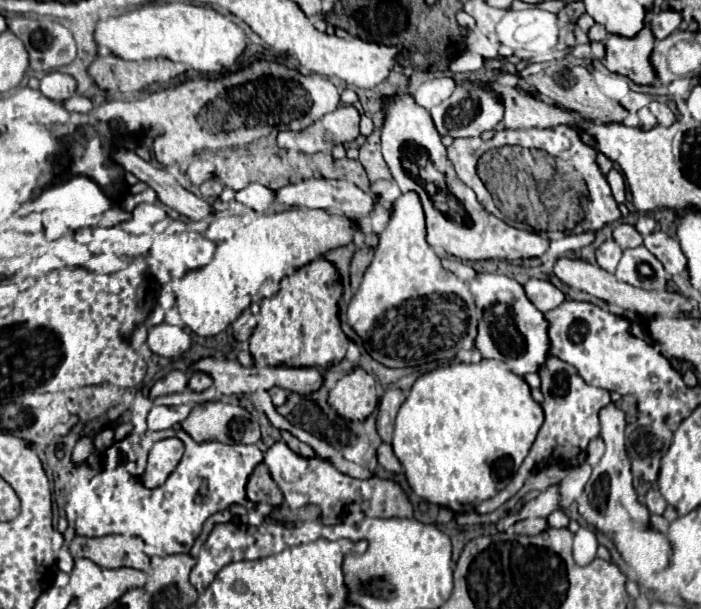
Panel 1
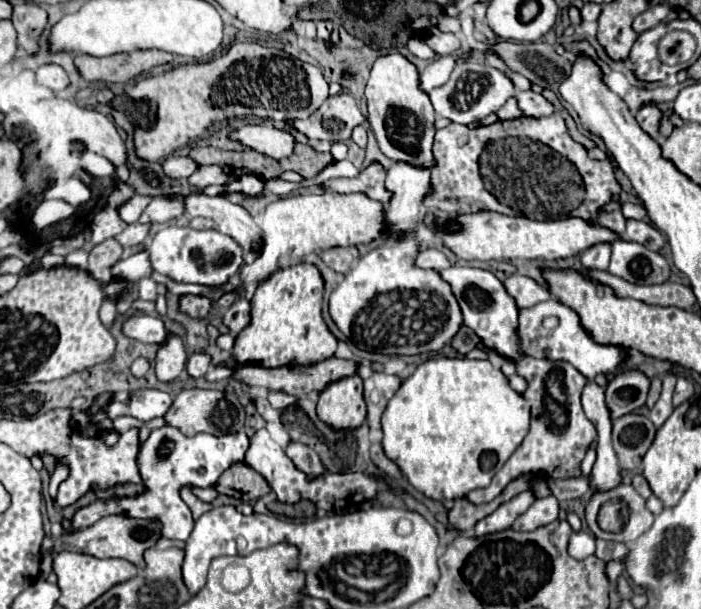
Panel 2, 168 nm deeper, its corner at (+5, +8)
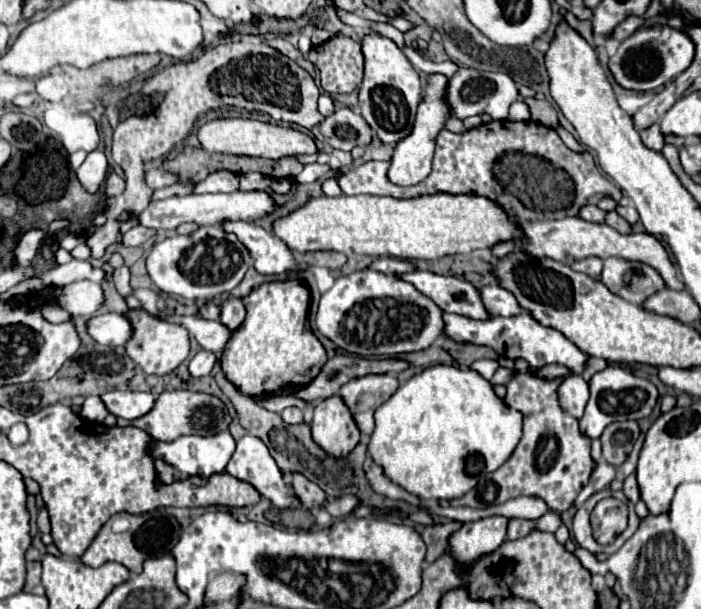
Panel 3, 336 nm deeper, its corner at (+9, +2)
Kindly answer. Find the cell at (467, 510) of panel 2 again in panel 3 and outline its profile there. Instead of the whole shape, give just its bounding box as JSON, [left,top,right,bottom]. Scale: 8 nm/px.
[421,522,459,562]

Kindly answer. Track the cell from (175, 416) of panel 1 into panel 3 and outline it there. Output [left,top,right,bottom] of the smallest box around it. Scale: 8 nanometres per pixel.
[99,390,155,420]

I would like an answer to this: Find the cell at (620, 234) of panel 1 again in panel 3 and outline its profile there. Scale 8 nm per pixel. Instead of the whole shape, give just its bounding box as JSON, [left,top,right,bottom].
[579,204,605,222]

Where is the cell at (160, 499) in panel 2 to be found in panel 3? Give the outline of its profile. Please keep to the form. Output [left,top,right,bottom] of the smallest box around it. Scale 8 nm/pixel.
[153,432,235,476]

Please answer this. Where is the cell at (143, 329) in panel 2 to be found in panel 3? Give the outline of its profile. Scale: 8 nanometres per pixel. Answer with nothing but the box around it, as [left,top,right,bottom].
[87,314,133,346]

